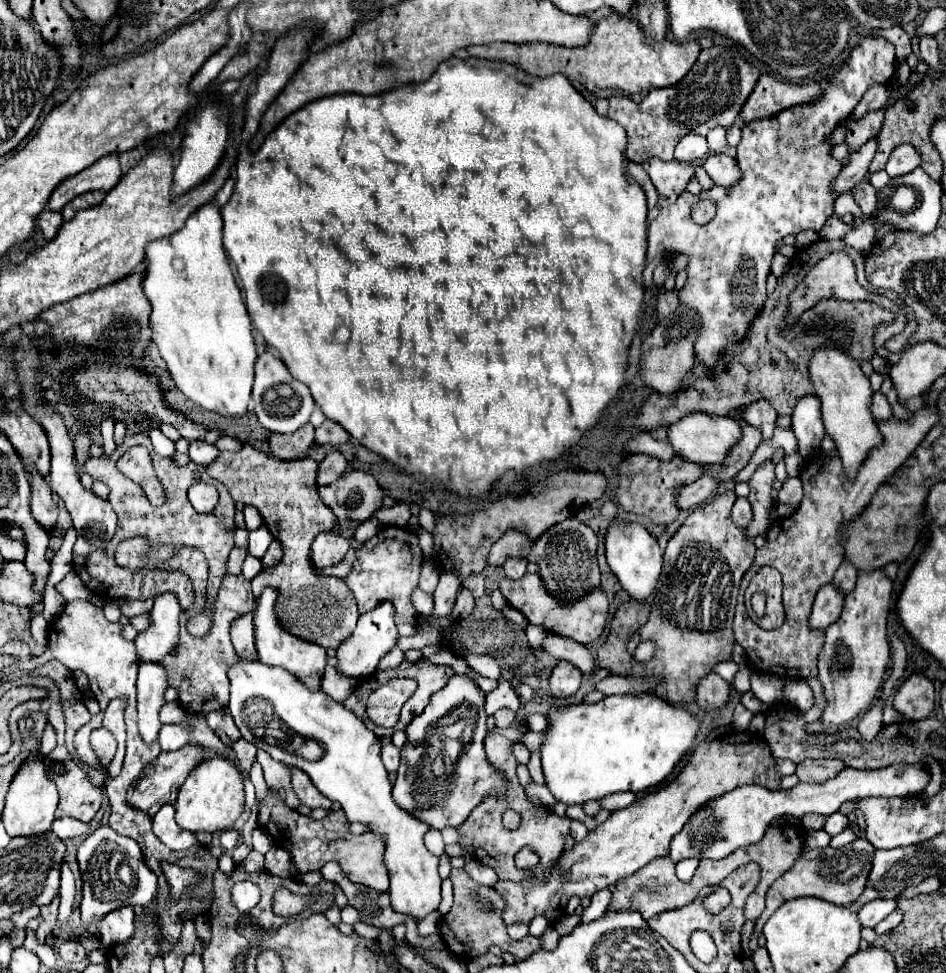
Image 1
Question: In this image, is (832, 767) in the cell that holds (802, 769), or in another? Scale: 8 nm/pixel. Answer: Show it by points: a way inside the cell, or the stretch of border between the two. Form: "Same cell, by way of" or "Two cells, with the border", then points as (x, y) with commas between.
Same cell, by way of (831, 770)

